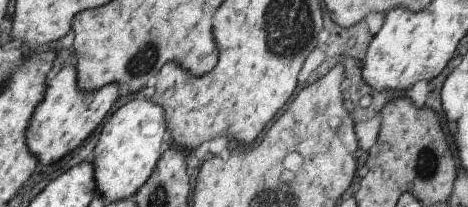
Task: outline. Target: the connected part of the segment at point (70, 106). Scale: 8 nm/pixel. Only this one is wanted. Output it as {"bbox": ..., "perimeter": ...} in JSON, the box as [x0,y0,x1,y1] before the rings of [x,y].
{"bbox":[25,65,121,164],"perimeter":[[[65,65],[45,86],[43,99],[32,110],[25,128],[25,145],[28,152],[40,164],[52,164],[76,146],[80,146],[88,135],[101,124],[102,118],[114,104],[116,96],[121,93],[115,84],[107,84],[97,91],[80,92],[75,80],[75,69]]]}

